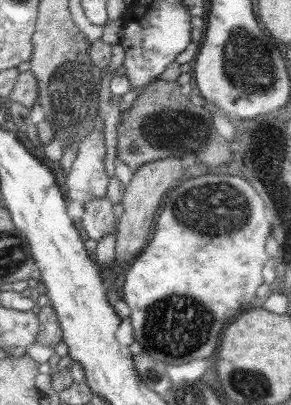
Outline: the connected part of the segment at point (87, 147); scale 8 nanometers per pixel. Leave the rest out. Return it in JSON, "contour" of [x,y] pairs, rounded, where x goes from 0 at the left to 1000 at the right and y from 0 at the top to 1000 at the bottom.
{"contour":[[[344,319],[285,336],[261,360],[261,390],[230,427],[223,464],[244,499],[268,494],[282,509],[306,491],[364,484],[375,435],[361,417],[361,338]]]}

